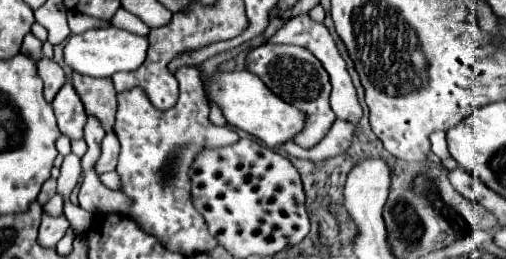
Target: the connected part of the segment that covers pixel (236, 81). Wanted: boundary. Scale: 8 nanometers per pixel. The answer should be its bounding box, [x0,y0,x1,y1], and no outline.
[207,69,305,149]

